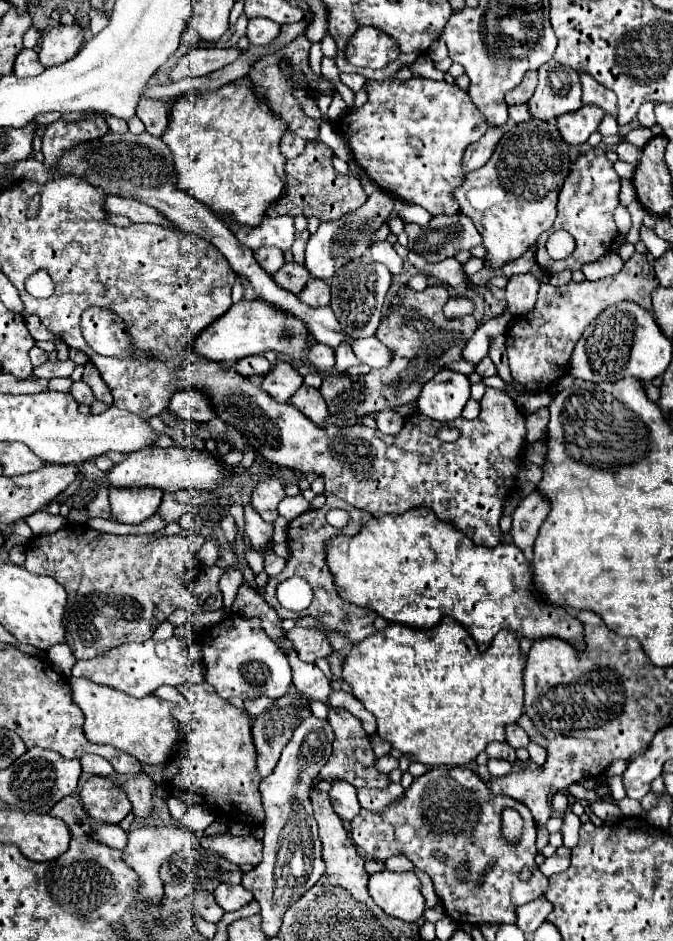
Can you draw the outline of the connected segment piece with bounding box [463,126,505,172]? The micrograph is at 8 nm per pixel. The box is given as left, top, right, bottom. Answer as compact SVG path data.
M491 126L491 128L483 134L483 138L479 138L479 142L471 144L471 146L465 150L463 170L465 170L465 172L471 172L471 170L483 166L483 164L491 158L493 150L495 150L495 146L499 144L499 140L501 140L503 134L505 134L503 128L493 128L493 126Z

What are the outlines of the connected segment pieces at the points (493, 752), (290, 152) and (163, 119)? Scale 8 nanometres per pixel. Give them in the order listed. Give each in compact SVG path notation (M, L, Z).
M491 742L485 748L489 758L499 758L499 760L507 760L507 762L515 762L515 750L511 746L507 746L507 742Z
M285 132L283 140L281 140L281 152L285 154L285 158L287 158L287 160L297 158L297 156L303 152L303 148L307 146L307 142L309 142L309 140L305 140L305 138L297 136L297 134Z
M141 98L137 104L137 116L143 120L147 132L153 136L161 136L169 124L169 110L161 100Z

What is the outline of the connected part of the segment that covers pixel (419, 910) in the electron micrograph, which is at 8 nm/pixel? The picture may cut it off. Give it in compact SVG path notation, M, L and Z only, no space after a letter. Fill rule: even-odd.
M377 872L369 878L369 894L389 916L415 922L425 910L421 882L413 872Z

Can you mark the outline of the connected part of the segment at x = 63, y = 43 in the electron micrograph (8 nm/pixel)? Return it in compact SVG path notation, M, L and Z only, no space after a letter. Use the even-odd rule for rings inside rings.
M75 20L73 26L59 24L43 36L39 60L45 68L55 66L55 64L63 64L79 52L81 44L83 44L83 28L81 28L79 20Z

